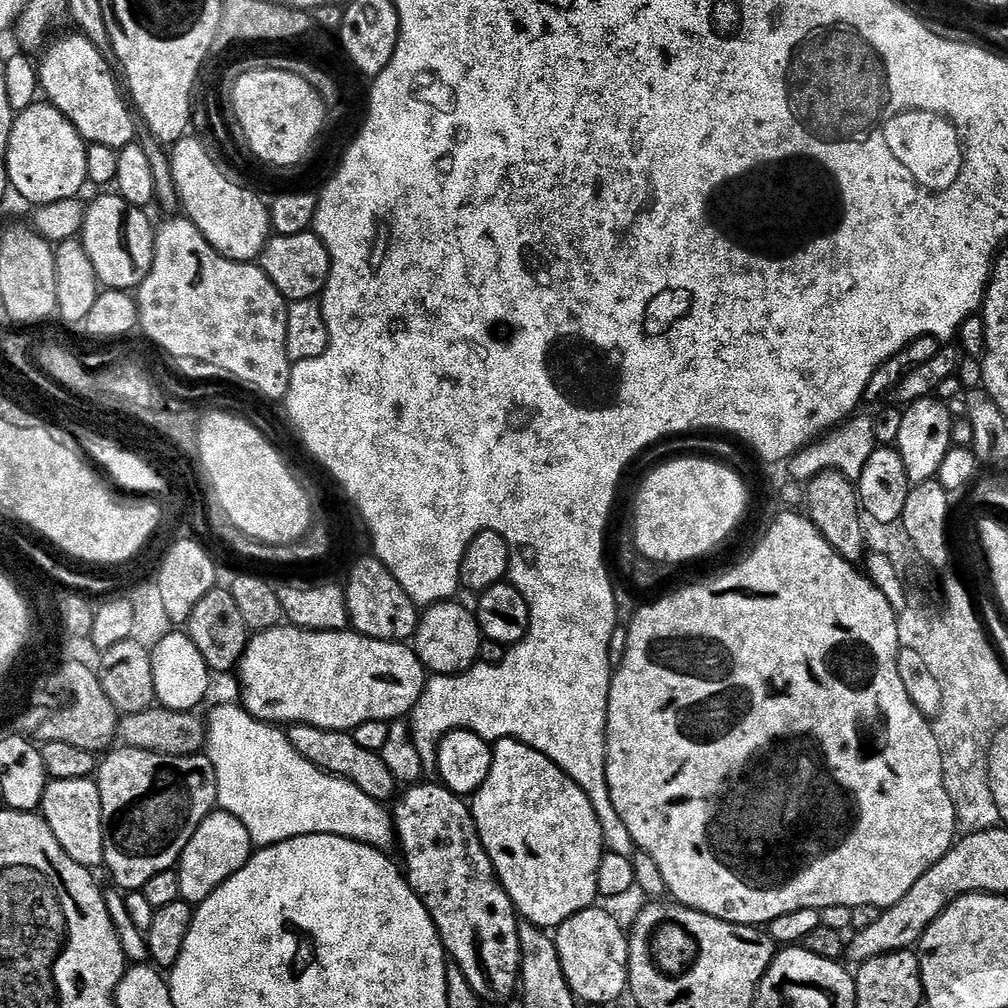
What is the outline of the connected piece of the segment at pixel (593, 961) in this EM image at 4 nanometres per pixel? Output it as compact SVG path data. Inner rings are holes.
M593 906L574 914L555 929L556 954L564 977L577 1001L588 1004L612 1004L628 987L628 945L626 932L608 912Z

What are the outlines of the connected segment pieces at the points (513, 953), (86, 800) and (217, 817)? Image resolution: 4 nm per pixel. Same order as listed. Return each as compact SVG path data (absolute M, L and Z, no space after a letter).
M426 782L414 783L407 789L408 793L404 797L401 795L395 801L396 812L394 808L394 827L398 837L398 844L404 847L404 864L406 869L406 879L412 885L416 895L420 897L428 913L431 914L433 922L436 924L436 929L441 940L444 941L444 946L447 955L460 967L459 975L468 981L469 988L476 993L481 1001L484 1000L508 1000L512 995L517 995L518 985L520 984L520 933L521 925L516 925L518 921L518 913L512 906L512 899L506 894L506 890L501 886L500 880L496 877L496 868L492 864L492 860L488 856L488 851L484 849L484 844L480 840L480 835L476 833L476 823L472 817L471 807L456 793L444 787L443 783L435 782L436 784L426 784Z
M49 779L39 811L71 860L89 870L104 864L104 815L100 805L100 785L95 779Z
M214 810L194 830L186 850L180 855L178 873L180 879L179 899L199 906L215 888L222 886L242 866L246 866L252 857L254 845L246 826L238 822L230 813L223 810Z

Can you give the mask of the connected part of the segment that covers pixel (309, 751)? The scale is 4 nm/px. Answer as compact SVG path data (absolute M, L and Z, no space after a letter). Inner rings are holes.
M309 724L289 727L287 733L288 741L294 746L294 750L298 750L298 754L302 754L302 758L306 758L326 772L331 772L334 776L341 776L343 780L358 785L363 792L370 794L370 798L388 802L388 799L391 801L397 795L398 781L387 768L381 753L363 749L352 734L315 728Z

